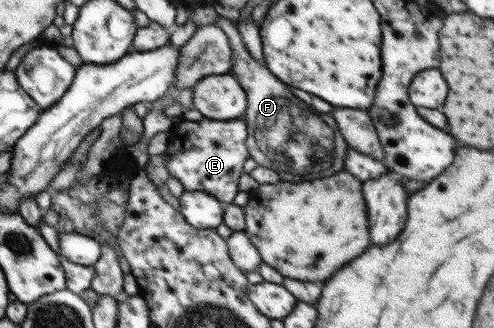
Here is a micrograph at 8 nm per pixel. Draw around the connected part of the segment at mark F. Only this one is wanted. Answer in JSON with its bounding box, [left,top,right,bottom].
[215,16,349,183]

